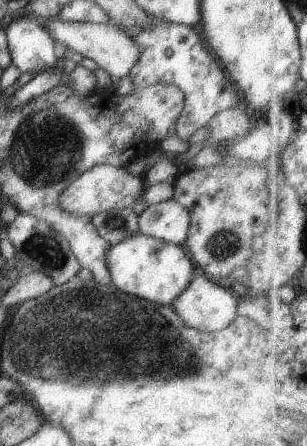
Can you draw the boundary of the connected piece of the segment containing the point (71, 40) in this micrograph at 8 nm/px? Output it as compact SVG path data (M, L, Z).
M55 17L43 21L43 25L50 31L55 41L65 49L74 50L83 57L89 57L98 64L99 68L106 70L114 83L124 75L128 75L130 70L140 59L140 47L134 43L134 39L114 23L94 23L62 21Z

